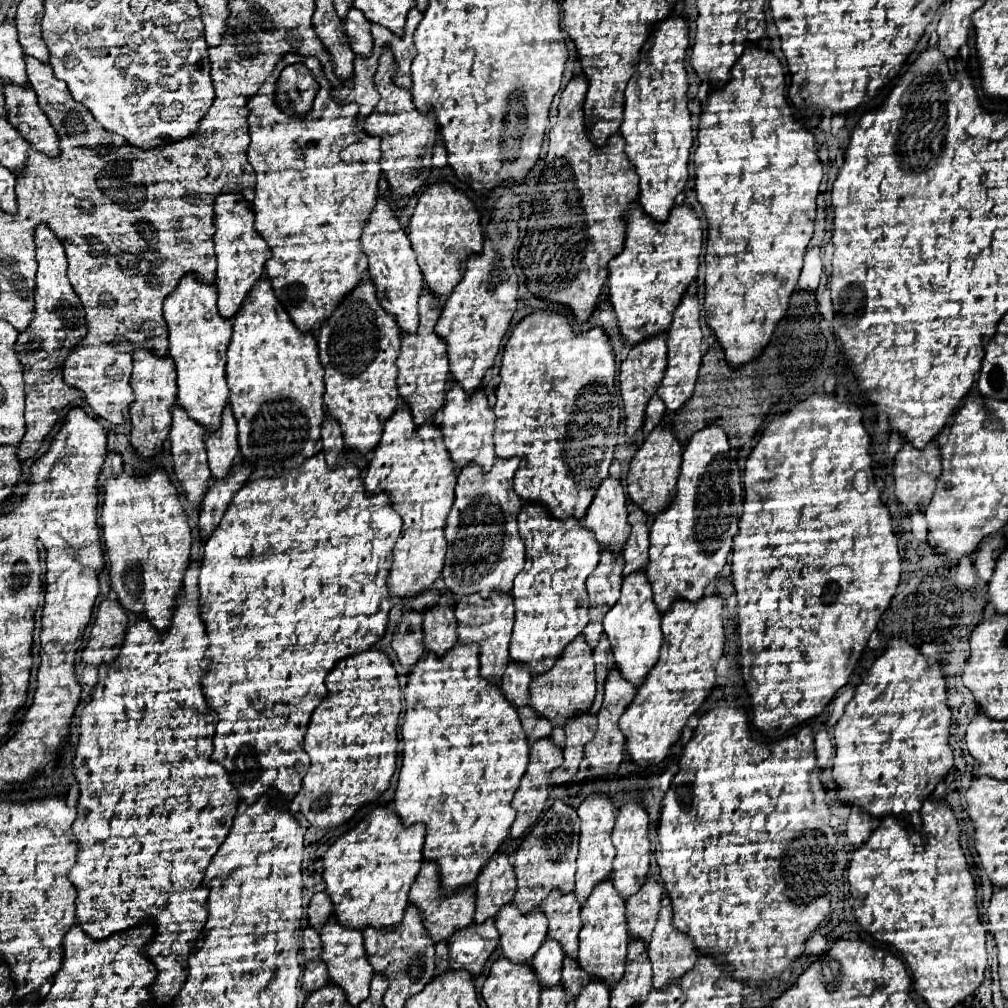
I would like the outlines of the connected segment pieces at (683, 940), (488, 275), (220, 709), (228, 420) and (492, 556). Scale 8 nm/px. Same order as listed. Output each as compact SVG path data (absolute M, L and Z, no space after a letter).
M662 908L652 940L648 944L648 956L652 962L652 988L664 990L672 982L678 982L698 960L698 952L686 934L680 934L672 924L672 908Z
M504 188L506 192L496 202L494 218L484 228L484 252L470 256L466 262L466 274L462 282L448 296L446 306L438 318L434 332L446 342L450 358L452 380L458 382L466 394L478 390L488 368L494 366L494 360L500 350L500 342L510 326L512 314L516 312L516 294L518 278L514 272L514 246L518 240L518 196Z
M316 454L308 460L304 460L304 464L298 470L284 470L286 474L280 478L260 478L260 480L246 484L250 472L252 472L250 466L240 464L240 466L232 468L232 474L226 480L216 480L202 502L200 522L198 522L202 540L208 540L212 536L204 546L204 560L200 566L200 584L198 584L200 614L206 624L206 634L210 638L210 646L206 650L204 664L202 664L202 668L206 670L206 674L202 678L202 692L206 696L208 706L218 714L214 752L210 758L214 762L218 762L220 766L224 766L224 770L230 776L232 786L238 790L238 798L246 804L254 804L256 798L260 798L260 794L264 796L270 790L276 790L282 800L292 800L300 792L302 778L308 772L308 754L304 752L302 742L304 742L304 734L306 734L306 726L310 722L312 710L328 694L328 690L326 690L328 672L340 660L360 654L364 650L370 650L384 636L384 630L388 624L388 612L396 604L396 600L392 600L388 594L388 588L386 588L388 578L386 576L388 576L388 570L392 564L392 548L394 548L394 542L396 542L396 538L400 534L400 526L402 526L402 518L392 510L390 498L386 494L376 494L370 498L366 496L366 490L364 490L364 484L360 480L356 466L344 464L344 466L328 468L324 454Z
M230 406L224 408L222 426L216 432L210 432L206 438L208 464L212 470L212 478L226 478L230 468L238 460L238 438L236 438L236 420L232 418Z
M496 458L496 464L488 474L484 474L478 466L466 466L466 470L458 474L456 502L444 526L448 554L442 570L446 588L458 596L474 592L484 598L492 592L510 594L514 578L524 568L524 544L516 530L516 516L522 502L512 486L518 462L518 458Z

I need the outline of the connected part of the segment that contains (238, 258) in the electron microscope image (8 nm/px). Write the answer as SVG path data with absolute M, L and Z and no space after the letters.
M220 194L214 204L216 212L216 288L218 288L218 312L224 318L234 318L240 310L248 290L262 278L266 260L272 258L272 250L264 242L264 238L254 228L254 214L250 206L244 202L242 194Z

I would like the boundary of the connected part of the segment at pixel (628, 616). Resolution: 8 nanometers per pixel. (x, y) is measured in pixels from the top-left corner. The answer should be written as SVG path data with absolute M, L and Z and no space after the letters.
M644 572L630 574L624 578L622 584L622 596L616 602L616 606L604 616L604 634L610 640L610 648L614 654L616 668L628 680L634 688L640 688L648 672L658 662L658 654L662 648L662 630L660 630L660 612L656 610L656 604L652 600L652 588L648 584L648 578Z

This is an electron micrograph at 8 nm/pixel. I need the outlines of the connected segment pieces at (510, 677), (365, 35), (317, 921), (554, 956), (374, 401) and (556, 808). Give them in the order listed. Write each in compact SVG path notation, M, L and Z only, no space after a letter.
M510 662L506 672L504 672L500 690L502 690L504 698L508 702L512 702L512 706L516 706L516 708L528 706L528 686L530 686L530 682L532 682L532 674L528 672L528 668L524 664Z
M352 8L342 24L344 24L348 44L354 50L354 54L358 54L362 58L370 58L374 42L372 42L372 34L370 34L370 22L364 18L364 14L360 14L360 10Z
M318 892L312 898L310 906L308 906L308 922L310 922L312 928L320 930L328 922L330 916L332 916L332 902L330 902L328 894L326 892Z
M544 942L544 946L532 958L532 970L542 988L552 988L560 982L564 952L560 950L558 942Z
M364 280L326 320L316 340L320 362L326 370L326 410L340 424L344 446L366 454L378 446L384 422L400 406L396 358L400 354L402 332L392 314L386 314L380 306L372 282Z
M556 800L550 810L542 814L542 820L532 828L532 832L522 840L514 856L514 872L518 890L512 904L520 906L522 914L532 912L542 906L546 896L552 890L562 894L574 892L574 874L576 874L576 856L578 856L578 834L580 818L572 806L566 806L562 800Z

